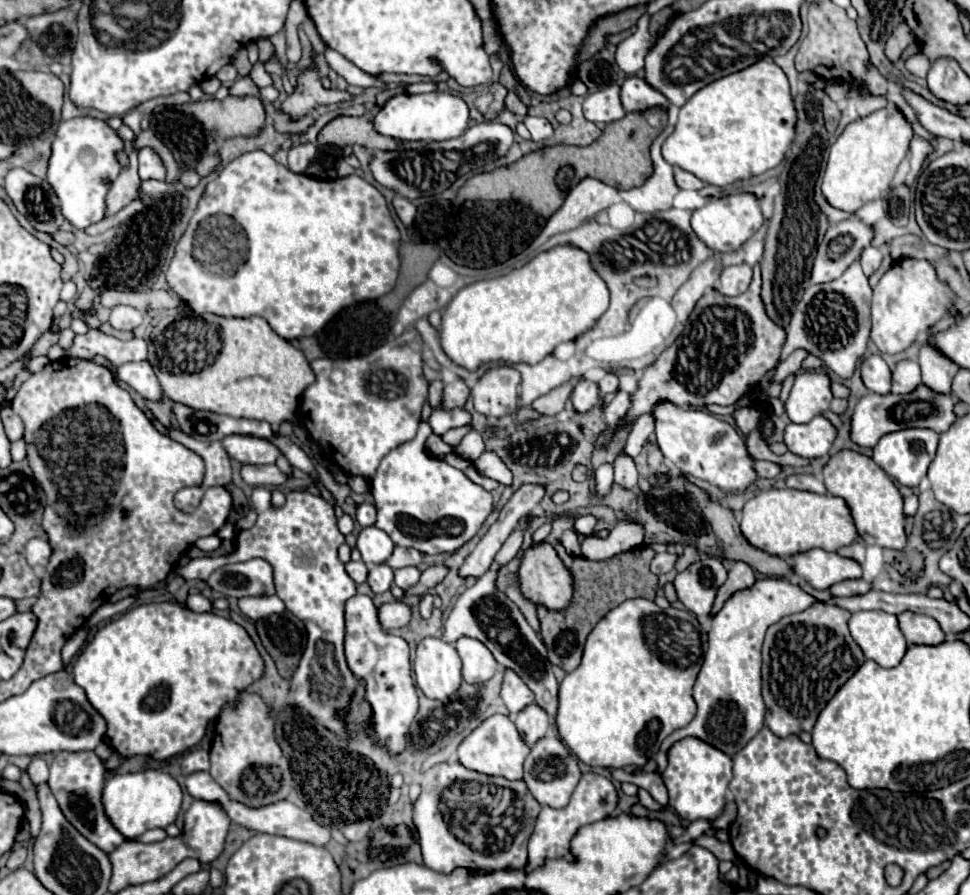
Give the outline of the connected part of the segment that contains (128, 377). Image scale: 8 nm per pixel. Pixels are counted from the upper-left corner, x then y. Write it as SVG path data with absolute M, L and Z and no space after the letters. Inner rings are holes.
M128 362L116 368L116 378L132 386L140 396L158 400L160 398L160 384L154 376L150 362Z

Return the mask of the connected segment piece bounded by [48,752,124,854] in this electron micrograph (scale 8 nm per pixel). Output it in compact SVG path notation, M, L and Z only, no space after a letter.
M58 752L50 766L48 786L56 796L64 816L74 824L74 828L100 850L110 854L124 842L124 836L110 824L110 820L106 820L106 814L102 812L100 794L104 784L104 772L106 768L94 752Z

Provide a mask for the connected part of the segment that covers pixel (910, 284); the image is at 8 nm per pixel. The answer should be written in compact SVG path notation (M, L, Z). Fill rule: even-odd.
M896 260L896 264L874 286L870 338L882 354L898 354L906 350L934 322L938 322L954 300L954 292L950 292L950 288L936 278L936 272L928 260Z

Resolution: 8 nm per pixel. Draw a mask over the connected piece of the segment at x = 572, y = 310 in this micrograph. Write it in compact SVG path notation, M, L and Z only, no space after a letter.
M570 244L556 246L522 268L462 288L442 314L440 342L448 358L468 370L482 362L536 364L560 342L584 334L608 310L608 302L608 286L592 268L590 256Z

